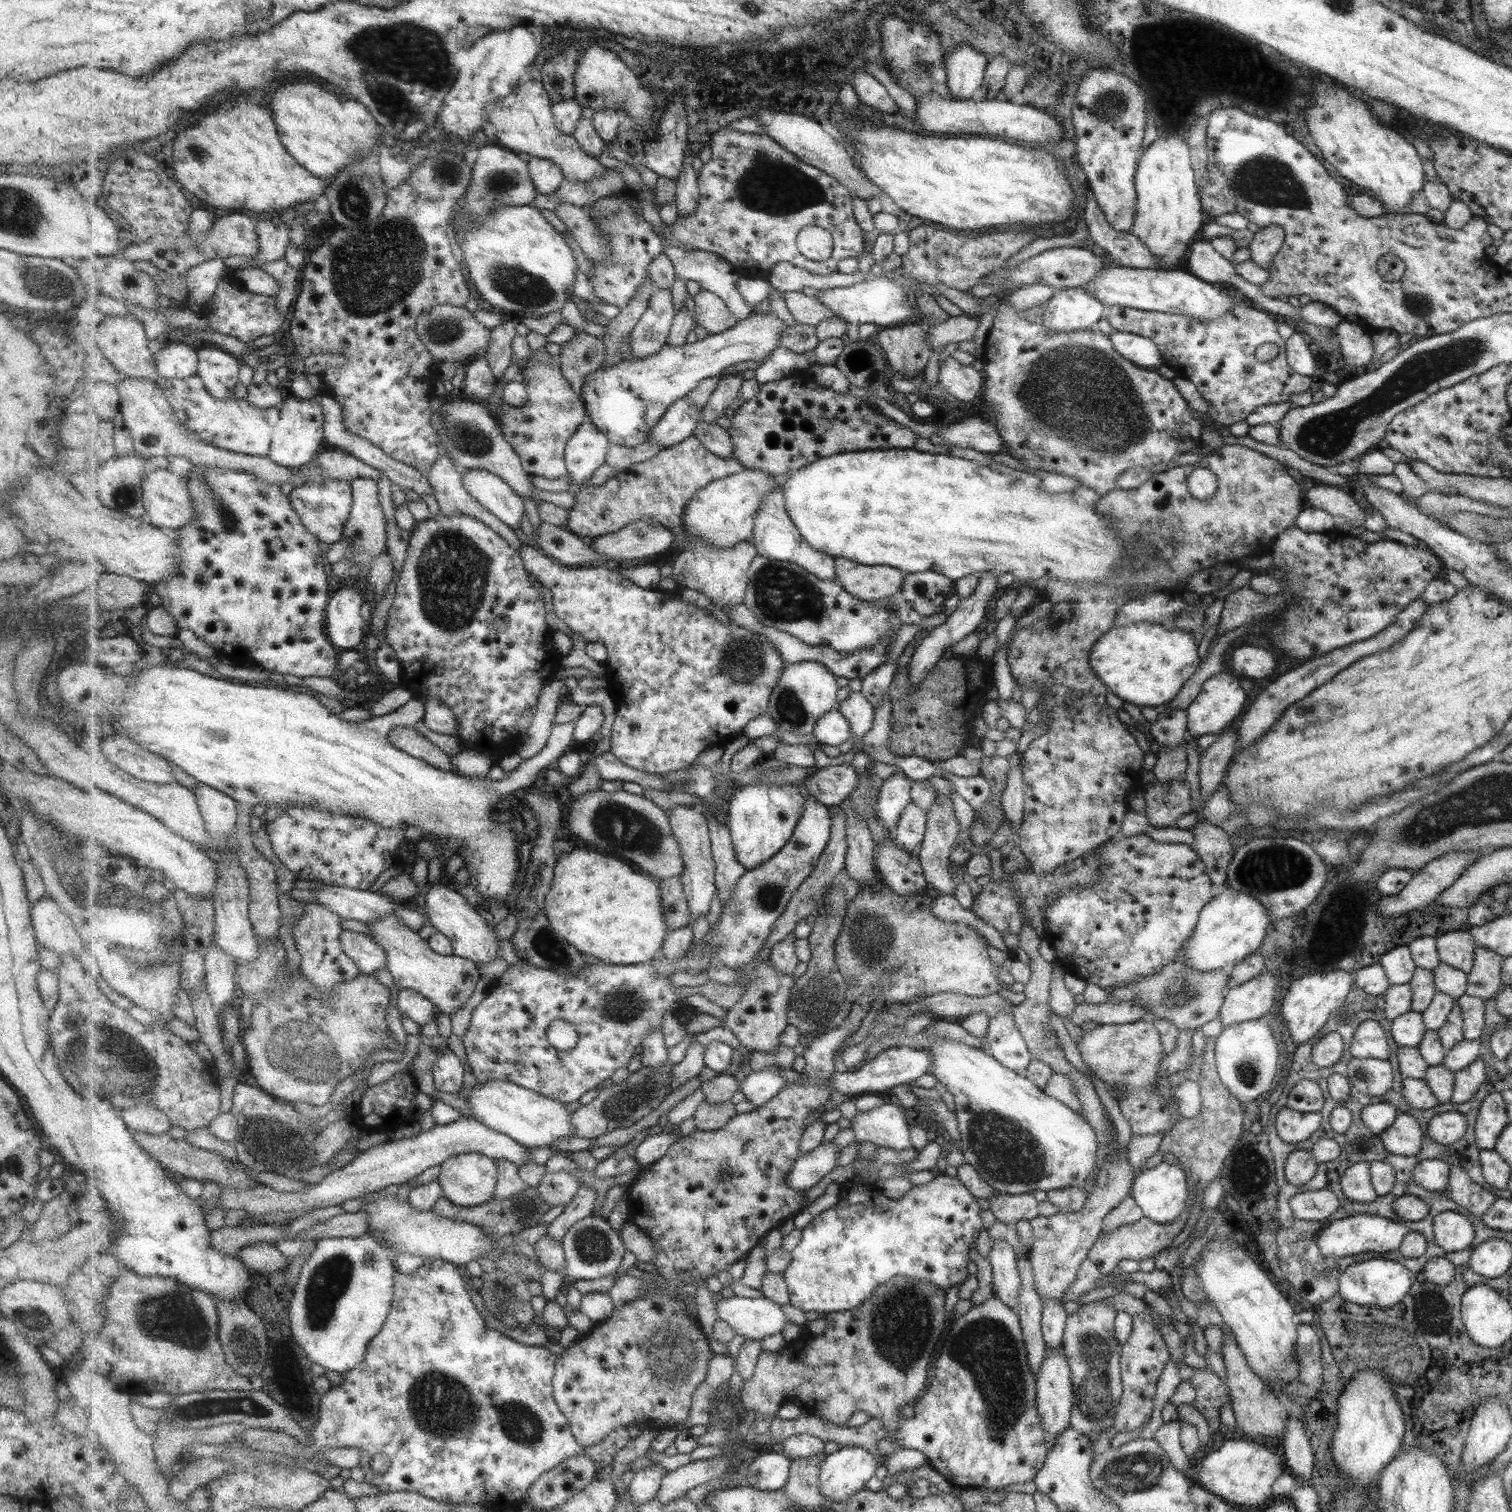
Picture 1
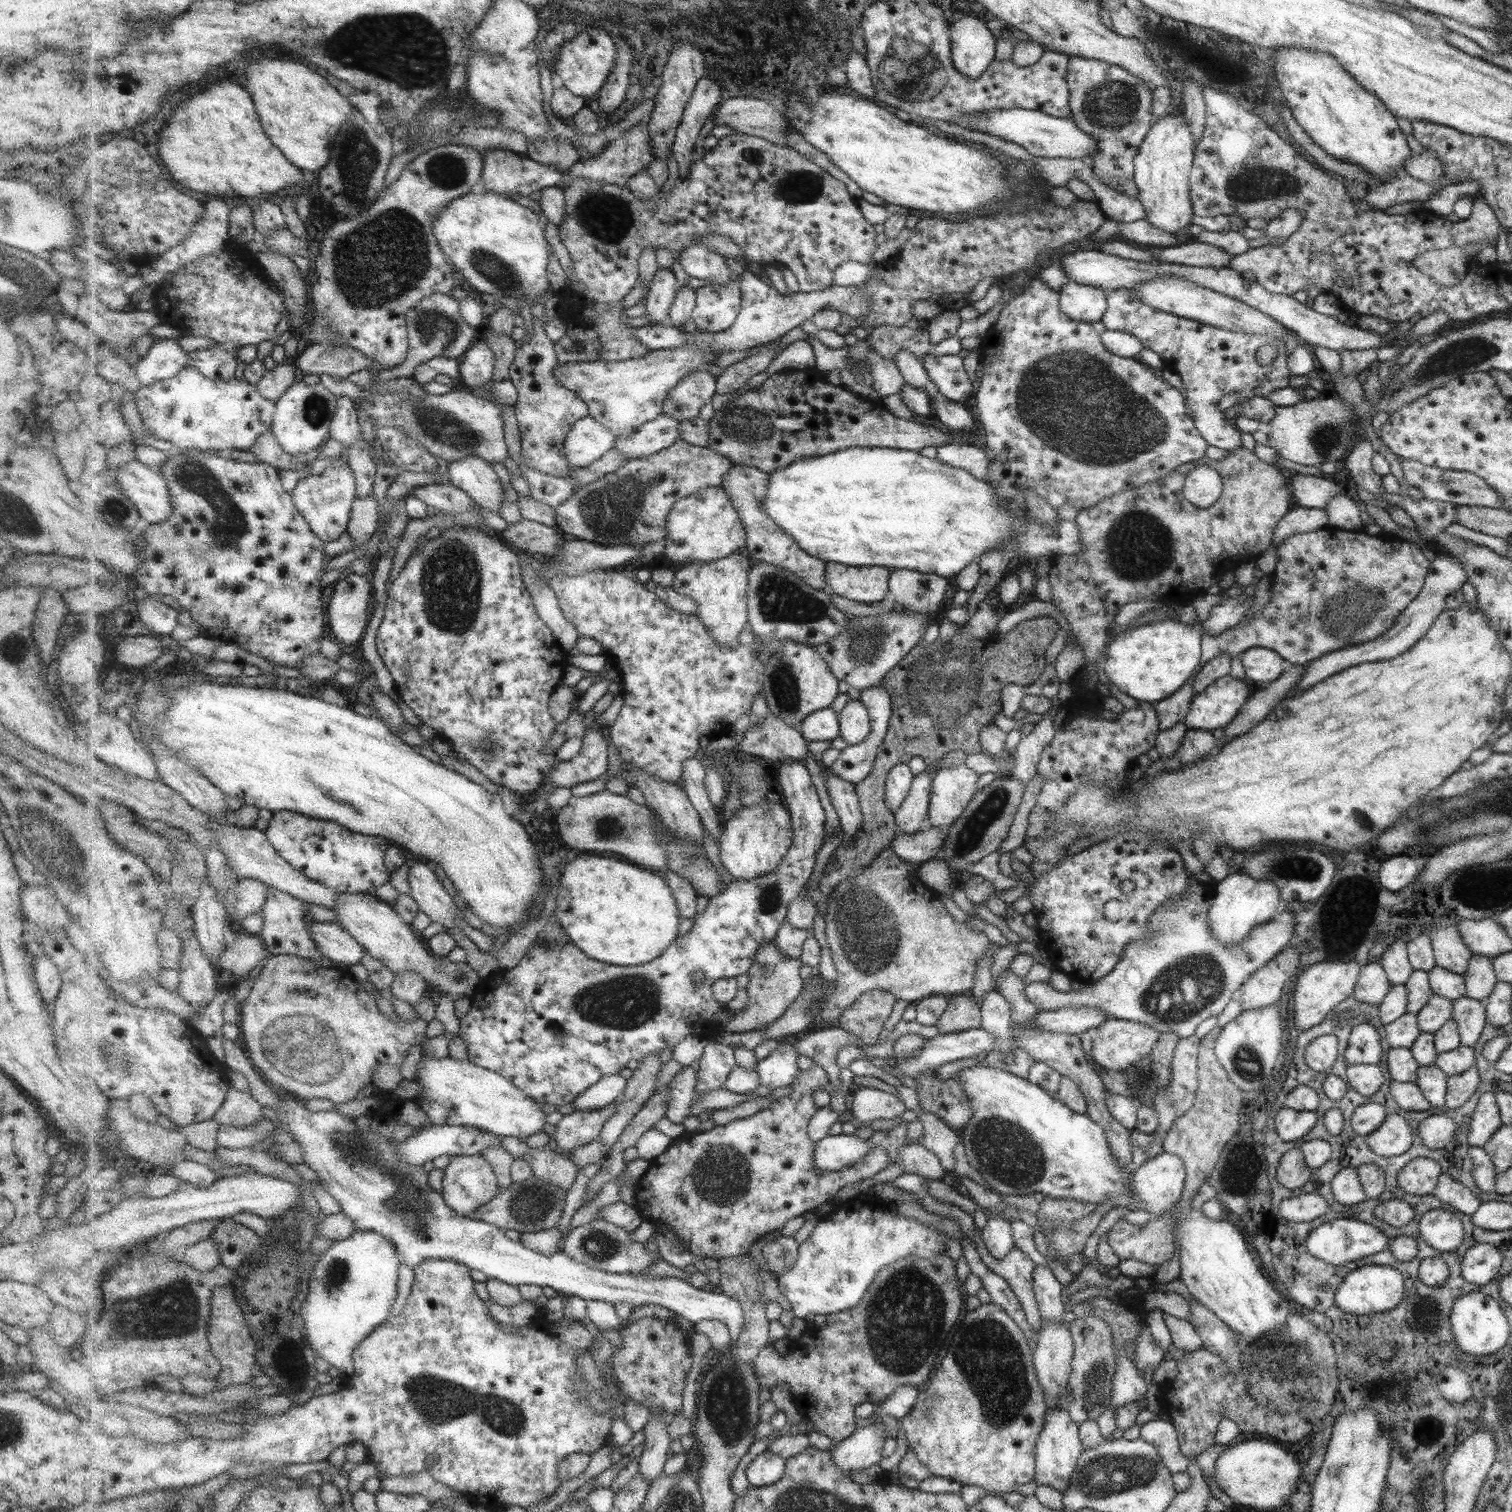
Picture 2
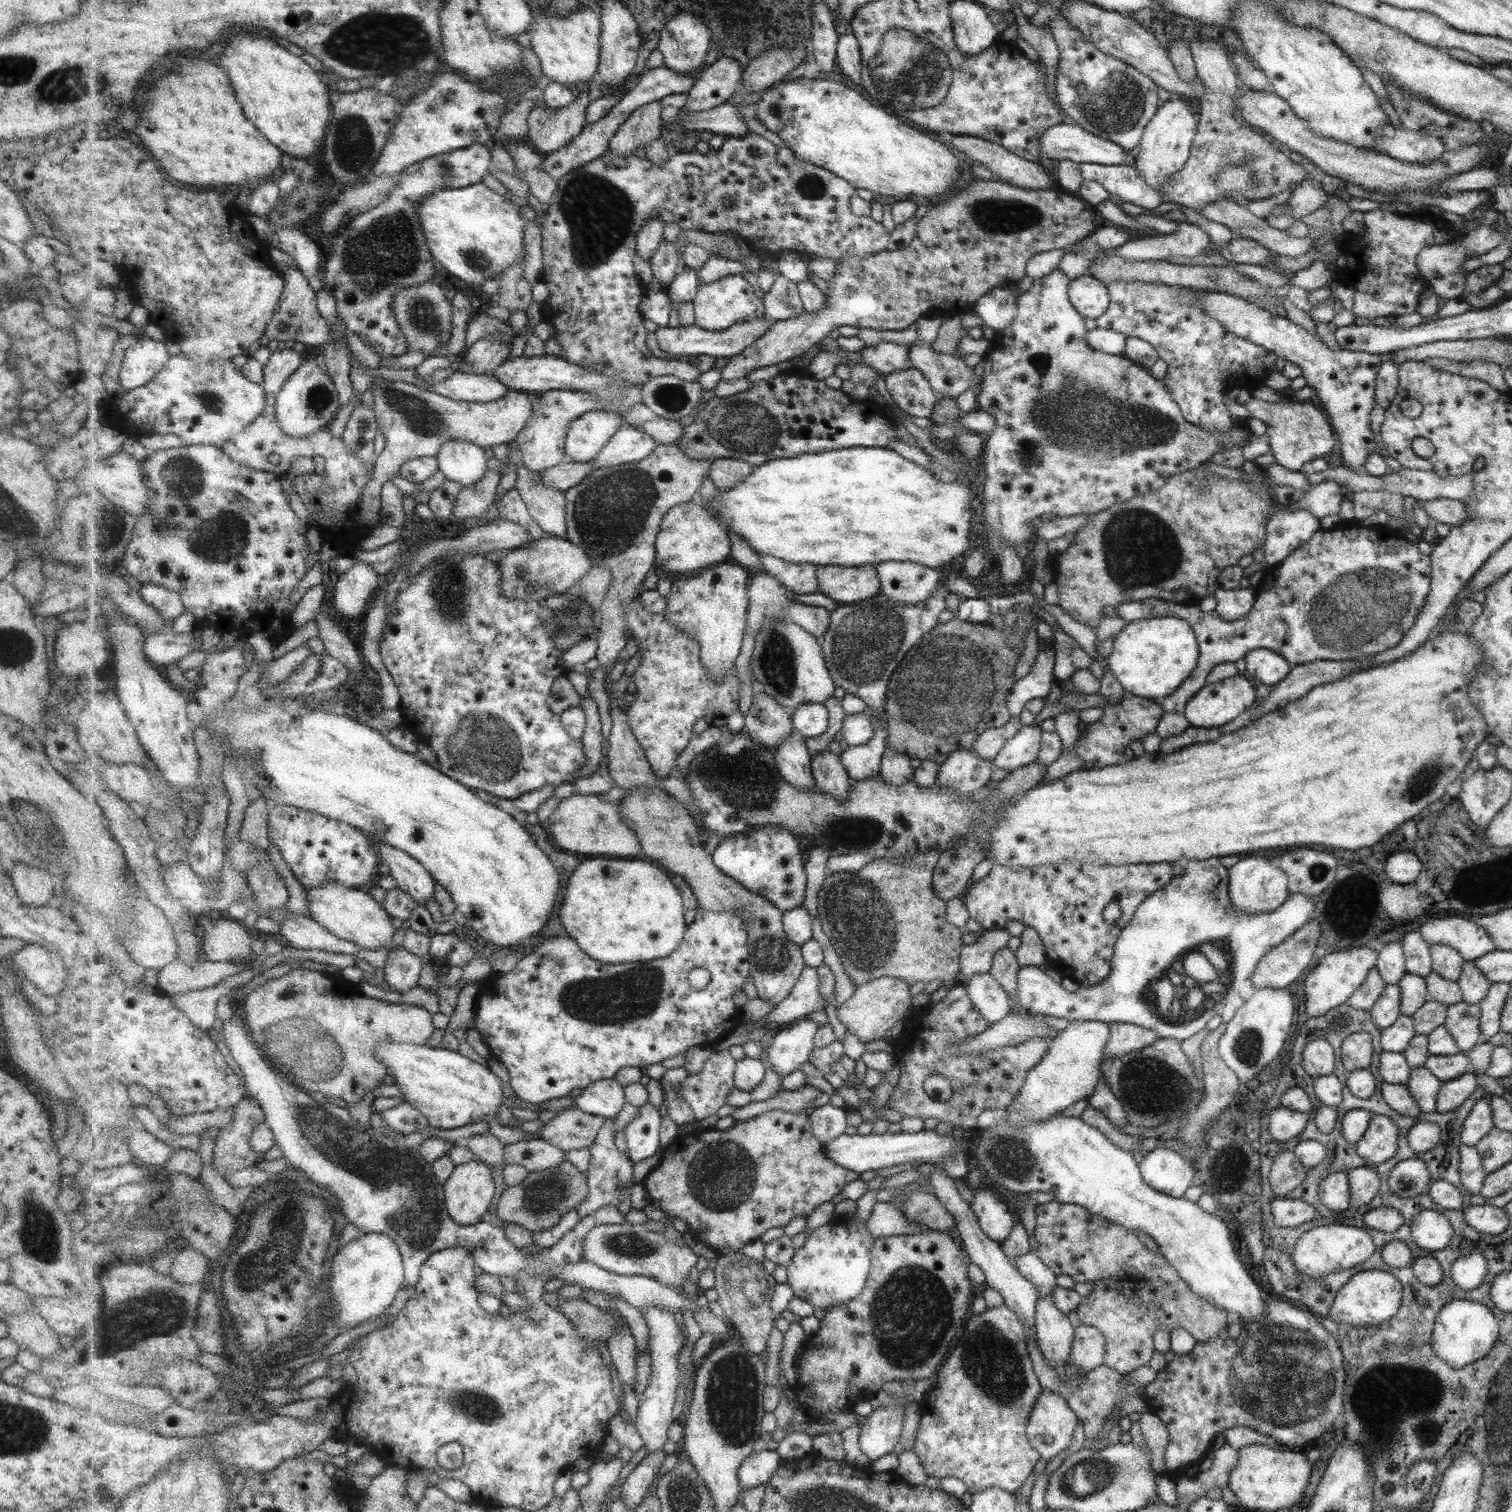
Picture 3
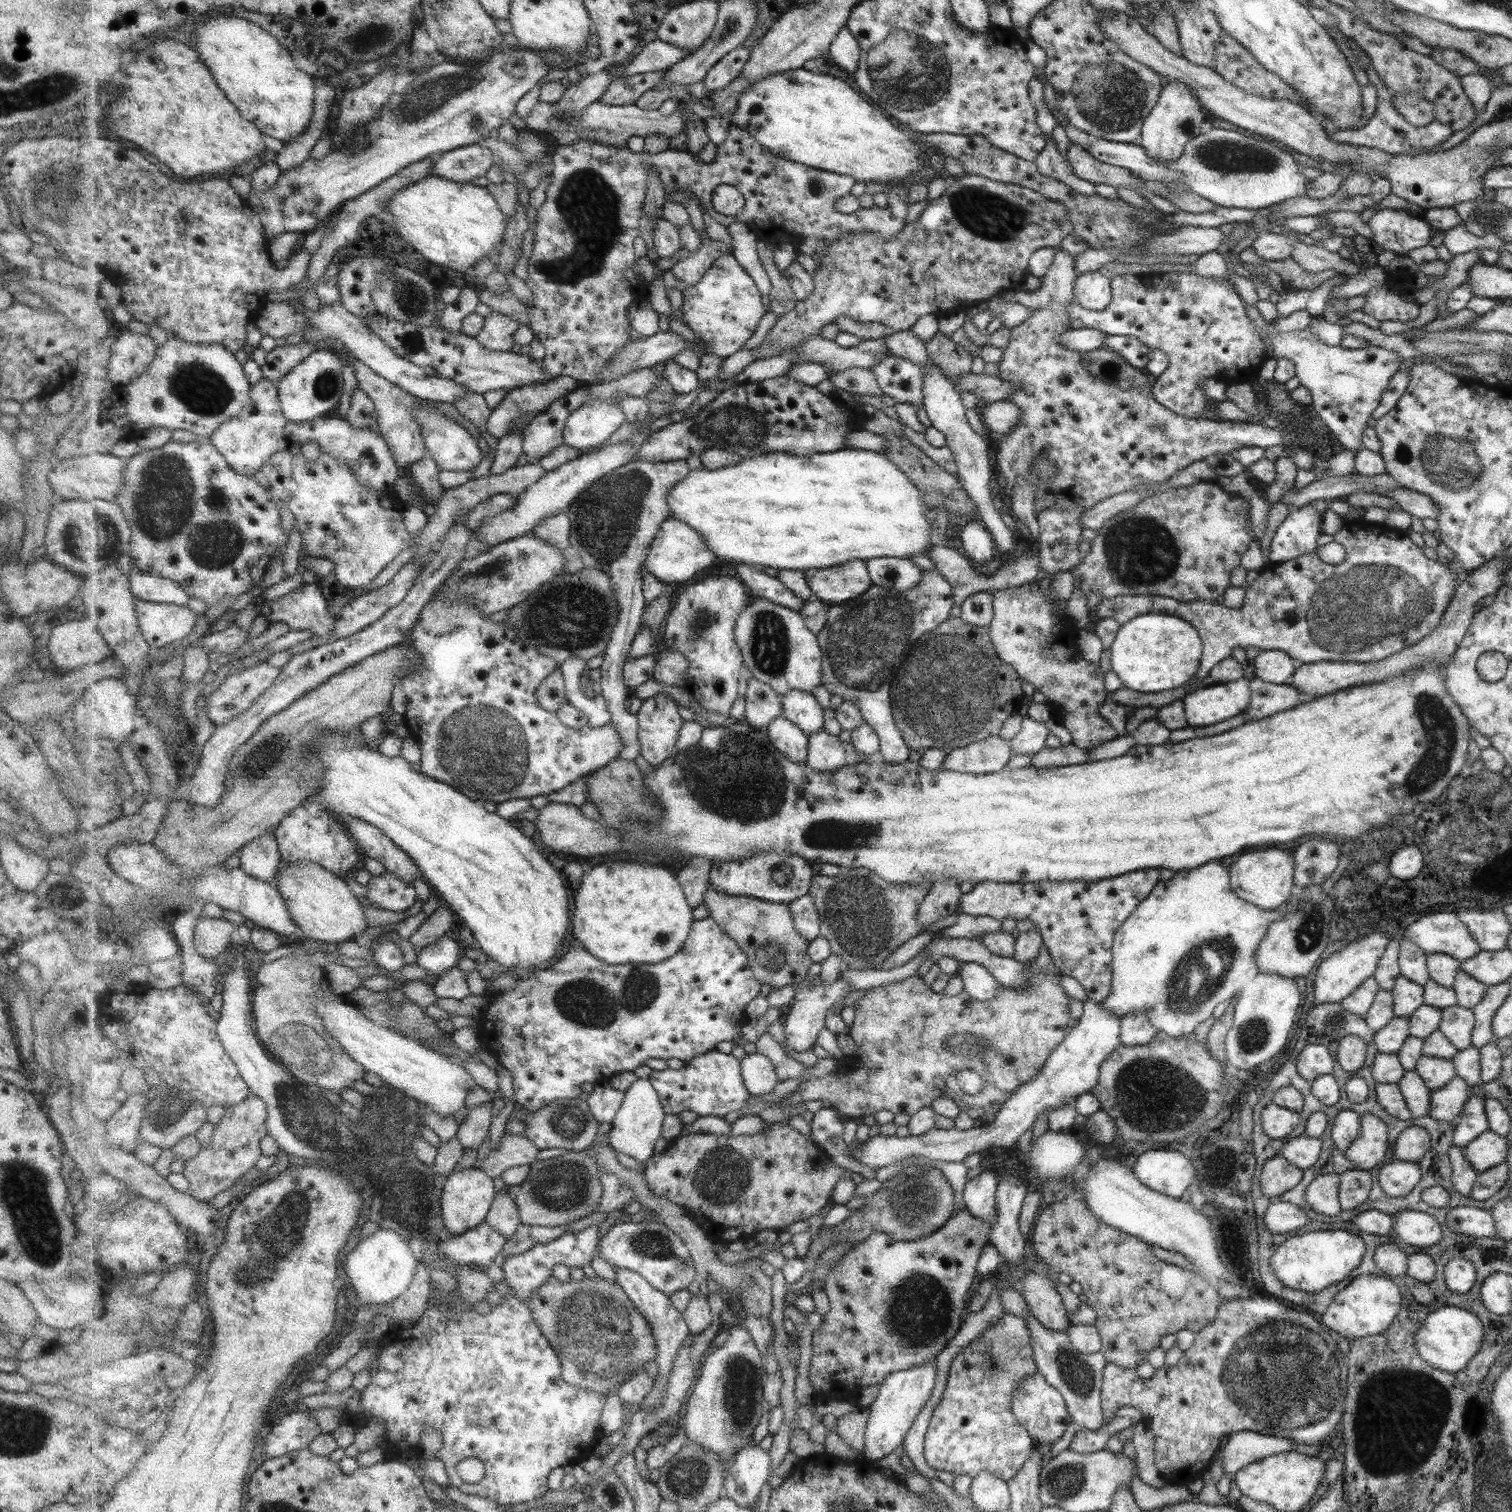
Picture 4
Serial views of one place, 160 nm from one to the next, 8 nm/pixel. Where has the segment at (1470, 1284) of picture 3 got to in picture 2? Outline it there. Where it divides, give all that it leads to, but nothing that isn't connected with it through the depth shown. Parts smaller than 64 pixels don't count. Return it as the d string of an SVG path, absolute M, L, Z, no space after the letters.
M1475 1244L1475 1246L1469 1247L1461 1258L1461 1270L1459 1270L1461 1278L1475 1286L1487 1284L1495 1276L1497 1268L1501 1264L1501 1258L1497 1248L1493 1248L1489 1244Z

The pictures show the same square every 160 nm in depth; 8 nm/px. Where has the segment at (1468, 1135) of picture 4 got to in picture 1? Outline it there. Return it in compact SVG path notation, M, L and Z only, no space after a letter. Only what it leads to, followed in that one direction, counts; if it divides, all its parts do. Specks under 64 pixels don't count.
M1497 1092L1487 1094L1478 1108L1474 1124L1475 1145L1479 1150L1491 1150L1498 1142L1499 1134L1509 1124L1506 1102Z

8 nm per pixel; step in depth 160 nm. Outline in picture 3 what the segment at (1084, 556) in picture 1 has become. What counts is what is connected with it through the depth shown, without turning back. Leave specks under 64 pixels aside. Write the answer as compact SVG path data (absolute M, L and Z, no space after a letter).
M853 447L848 449L841 450L830 450L822 453L807 453L799 455L798 457L791 458L782 458L775 459L774 461L766 462L761 466L755 467L753 472L749 473L749 476L746 476L739 484L733 485L730 489L716 489L714 492L714 501L712 502L711 507L707 509L711 509L711 513L716 516L716 518L722 523L726 522L729 528L746 541L746 543L750 546L750 548L759 554L771 554L771 556L777 556L777 558L783 558L785 562L795 562L795 564L803 565L803 562L809 562L809 564L815 564L821 566L861 566L861 565L878 565L880 562L885 561L897 561L897 562L916 562L922 564L923 566L928 566L929 568L938 569L939 564L947 564L949 560L953 560L955 556L959 556L959 554L964 554L967 552L967 530L969 530L969 520L971 520L971 496L969 496L969 492L967 492L967 488L963 488L961 484L957 484L957 481L949 479L945 481L935 482L933 478L931 478L931 474L927 474L920 465L916 465L912 461L904 459L900 455L897 455L895 451L891 449L887 449L886 447Z

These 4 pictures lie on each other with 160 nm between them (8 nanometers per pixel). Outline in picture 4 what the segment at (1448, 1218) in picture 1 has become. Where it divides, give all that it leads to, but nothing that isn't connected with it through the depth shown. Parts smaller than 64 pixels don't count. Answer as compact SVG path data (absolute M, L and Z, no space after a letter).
M1403 1210L1392 1219L1390 1234L1406 1244L1415 1247L1434 1245L1441 1238L1441 1231L1435 1218L1423 1212Z

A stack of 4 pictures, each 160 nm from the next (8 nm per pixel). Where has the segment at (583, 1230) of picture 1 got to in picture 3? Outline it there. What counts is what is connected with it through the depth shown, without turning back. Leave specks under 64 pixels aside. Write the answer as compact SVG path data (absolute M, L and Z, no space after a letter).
M614 1224L593 1229L587 1236L585 1260L594 1262L615 1274L648 1276L661 1284L681 1286L687 1281L689 1272L697 1266L699 1256L688 1245L673 1244L662 1232L647 1230L645 1225Z

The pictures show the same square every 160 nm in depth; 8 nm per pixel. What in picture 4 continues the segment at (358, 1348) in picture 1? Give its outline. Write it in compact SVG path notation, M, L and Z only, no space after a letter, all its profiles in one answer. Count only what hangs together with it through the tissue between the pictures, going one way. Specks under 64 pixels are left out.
M385 1229L371 1234L361 1244L357 1244L357 1247L348 1253L344 1267L360 1304L389 1305L409 1290L413 1276L417 1274L419 1262L409 1239L396 1230Z

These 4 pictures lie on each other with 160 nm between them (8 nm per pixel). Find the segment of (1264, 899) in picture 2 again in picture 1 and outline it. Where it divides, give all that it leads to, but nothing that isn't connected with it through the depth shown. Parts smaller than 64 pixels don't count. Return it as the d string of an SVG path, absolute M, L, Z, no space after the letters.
M1225 885L1219 894L1210 898L1209 904L1198 914L1198 922L1195 924L1193 932L1187 938L1185 945L1181 947L1184 963L1190 970L1209 972L1215 969L1230 968L1242 958L1249 957L1253 952L1257 952L1257 948L1265 936L1265 928L1269 924L1267 913L1266 907L1254 895L1233 890Z

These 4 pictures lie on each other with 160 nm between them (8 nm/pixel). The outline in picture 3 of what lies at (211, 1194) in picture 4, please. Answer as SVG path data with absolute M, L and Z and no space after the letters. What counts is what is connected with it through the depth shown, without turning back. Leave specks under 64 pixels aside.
M244 1099L235 1108L234 1117L233 1122L219 1132L212 1160L212 1166L223 1178L253 1166L262 1158L251 1146L251 1137L266 1121L266 1111L259 1103Z

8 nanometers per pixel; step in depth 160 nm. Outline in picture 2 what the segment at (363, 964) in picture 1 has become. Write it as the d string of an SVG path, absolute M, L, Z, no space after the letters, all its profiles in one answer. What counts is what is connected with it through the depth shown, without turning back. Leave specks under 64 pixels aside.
M315 922L308 929L318 949L336 963L351 966L359 963L367 953L361 943L338 923Z

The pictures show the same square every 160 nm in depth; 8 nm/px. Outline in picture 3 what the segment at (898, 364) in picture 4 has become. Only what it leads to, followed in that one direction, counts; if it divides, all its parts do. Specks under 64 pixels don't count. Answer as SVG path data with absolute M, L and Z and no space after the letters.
M911 366L885 377L886 389L893 402L909 416L928 418L938 399L924 376Z

